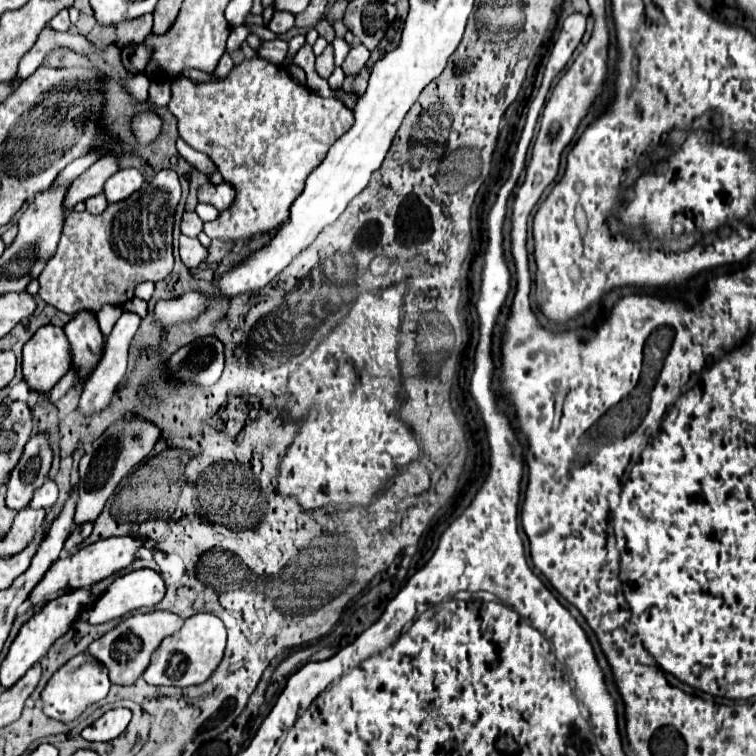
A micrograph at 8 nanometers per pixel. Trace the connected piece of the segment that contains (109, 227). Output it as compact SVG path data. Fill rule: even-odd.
M161 170L147 188L141 188L127 200L117 204L109 204L107 210L99 216L85 212L71 212L65 220L63 236L55 256L45 264L43 272L39 274L39 298L43 302L55 306L65 314L77 314L81 310L97 312L105 304L123 306L133 298L133 290L137 284L151 280L159 282L173 270L173 246L171 246L171 232L173 232L173 212L181 198L179 176L173 170Z

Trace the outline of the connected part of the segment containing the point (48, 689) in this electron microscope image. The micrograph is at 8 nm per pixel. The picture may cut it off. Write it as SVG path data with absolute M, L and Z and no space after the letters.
M87 652L71 658L63 668L59 668L47 686L41 692L41 702L43 702L43 712L61 722L71 722L75 720L87 706L103 700L109 694L111 682L107 678L107 668L99 664L95 658L91 658Z

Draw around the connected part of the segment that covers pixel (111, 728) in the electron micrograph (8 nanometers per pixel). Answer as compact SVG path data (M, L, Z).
M113 708L105 712L99 720L83 730L83 738L89 742L109 742L115 740L129 724L131 712L127 708Z

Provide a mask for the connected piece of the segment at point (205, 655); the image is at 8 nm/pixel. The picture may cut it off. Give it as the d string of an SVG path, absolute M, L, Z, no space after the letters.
M195 614L183 622L183 626L167 636L161 646L153 652L149 668L143 672L143 680L155 686L177 686L187 688L203 684L211 672L219 666L225 652L227 630L225 624L215 614Z

